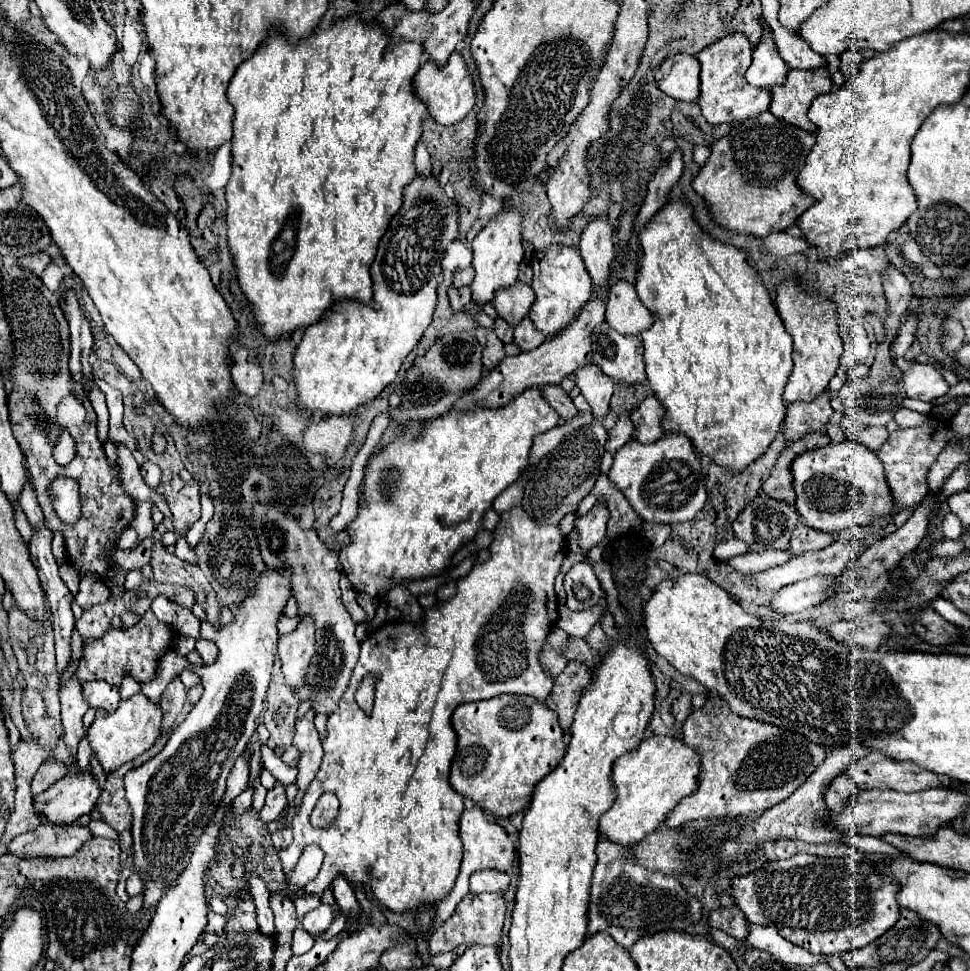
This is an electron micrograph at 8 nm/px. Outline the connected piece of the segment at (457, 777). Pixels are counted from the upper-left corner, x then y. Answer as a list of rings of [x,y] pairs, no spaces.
[[[501,695],[487,701],[463,703],[455,709],[451,725],[457,733],[457,751],[451,761],[451,775],[449,775],[451,787],[459,795],[475,801],[483,811],[489,811],[495,817],[509,817],[529,807],[535,785],[549,771],[553,771],[565,755],[563,731],[559,727],[557,713],[547,709],[541,701],[533,697]]]

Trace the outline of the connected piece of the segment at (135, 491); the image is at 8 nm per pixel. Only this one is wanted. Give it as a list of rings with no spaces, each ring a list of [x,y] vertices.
[[[117,443],[117,453],[119,453],[119,461],[121,461],[121,483],[123,483],[123,489],[133,497],[135,503],[139,501],[153,501],[156,507],[163,513],[164,520],[163,525],[167,530],[173,531],[178,535],[182,535],[180,532],[175,531],[172,527],[172,515],[166,502],[143,481],[141,473],[139,473],[139,465],[135,463],[131,451],[123,445],[123,443]]]

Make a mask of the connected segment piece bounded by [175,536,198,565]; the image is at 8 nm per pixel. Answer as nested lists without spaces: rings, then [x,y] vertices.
[[[179,537],[178,541],[175,544],[175,555],[182,559],[183,561],[187,561],[191,564],[197,564],[197,556],[195,551],[188,547],[188,543],[186,542],[184,537]]]

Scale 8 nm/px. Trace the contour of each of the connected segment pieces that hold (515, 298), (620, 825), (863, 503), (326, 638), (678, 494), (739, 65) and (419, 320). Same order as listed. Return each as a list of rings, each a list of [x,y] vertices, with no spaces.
[[[517,281],[515,285],[507,287],[507,289],[499,289],[495,293],[493,305],[499,313],[499,317],[503,317],[509,325],[517,327],[525,315],[529,315],[529,309],[535,301],[535,293],[529,285]]]
[[[655,735],[641,741],[639,749],[613,761],[611,781],[615,785],[615,801],[599,819],[599,835],[619,845],[633,845],[661,827],[665,815],[695,791],[699,783],[699,753],[679,739]]]
[[[841,441],[821,449],[807,451],[793,461],[793,487],[797,493],[797,511],[807,527],[839,533],[847,527],[865,527],[873,517],[893,513],[893,495],[885,485],[885,473],[879,457],[857,441]]]
[[[269,503],[253,505],[251,525],[259,541],[259,551],[267,569],[291,571],[293,597],[297,599],[299,613],[313,617],[317,629],[315,631],[317,653],[309,667],[307,683],[299,687],[295,693],[301,699],[313,699],[315,703],[313,709],[317,713],[331,713],[337,707],[341,695],[345,693],[351,673],[359,659],[359,641],[355,639],[357,623],[351,619],[351,615],[341,603],[339,557],[317,537],[315,529],[303,529],[293,515],[279,511],[275,505]]]
[[[665,433],[655,443],[643,445],[635,439],[625,443],[617,453],[607,475],[621,489],[635,513],[643,521],[675,525],[693,519],[707,501],[705,475],[691,441],[683,435]]]
[[[735,32],[719,39],[698,53],[701,63],[701,97],[699,105],[703,117],[711,125],[745,121],[749,117],[757,117],[759,113],[769,109],[771,95],[767,89],[755,89],[745,81],[745,69],[752,62],[752,52],[748,39],[743,33]]]
[[[431,175],[427,181],[415,177],[403,193],[403,205],[391,219],[385,237],[379,243],[377,257],[371,265],[373,279],[373,305],[361,305],[357,301],[335,303],[321,323],[305,329],[303,339],[293,359],[293,379],[297,387],[299,407],[307,413],[321,413],[323,417],[351,415],[365,403],[373,401],[387,385],[397,379],[399,367],[413,347],[431,325],[433,309],[437,303],[437,275],[441,273],[441,257],[447,245],[457,237],[457,215],[445,215],[447,201],[445,191],[437,187],[437,179]]]

